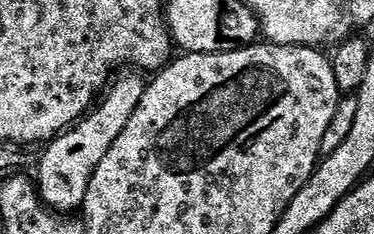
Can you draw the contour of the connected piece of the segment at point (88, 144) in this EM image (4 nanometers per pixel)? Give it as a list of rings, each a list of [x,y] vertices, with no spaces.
[[[137,71],[126,73],[129,73],[126,77],[118,76],[108,86],[107,92],[96,102],[92,111],[44,146],[45,154],[35,172],[37,192],[41,194],[44,205],[58,215],[76,214],[73,212],[76,209],[78,212],[84,206],[87,187],[91,183],[91,175],[95,175],[95,167],[103,163],[103,155],[107,155],[115,139],[123,135],[123,127],[127,127],[131,115],[135,115],[135,107],[139,107],[143,99],[146,78],[141,78],[144,76]]]

